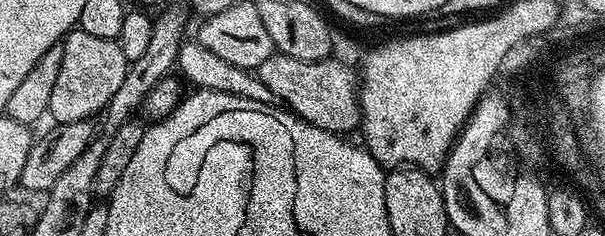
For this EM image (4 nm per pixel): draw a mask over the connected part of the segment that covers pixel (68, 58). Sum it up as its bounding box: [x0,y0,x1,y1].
[48,27,129,125]

